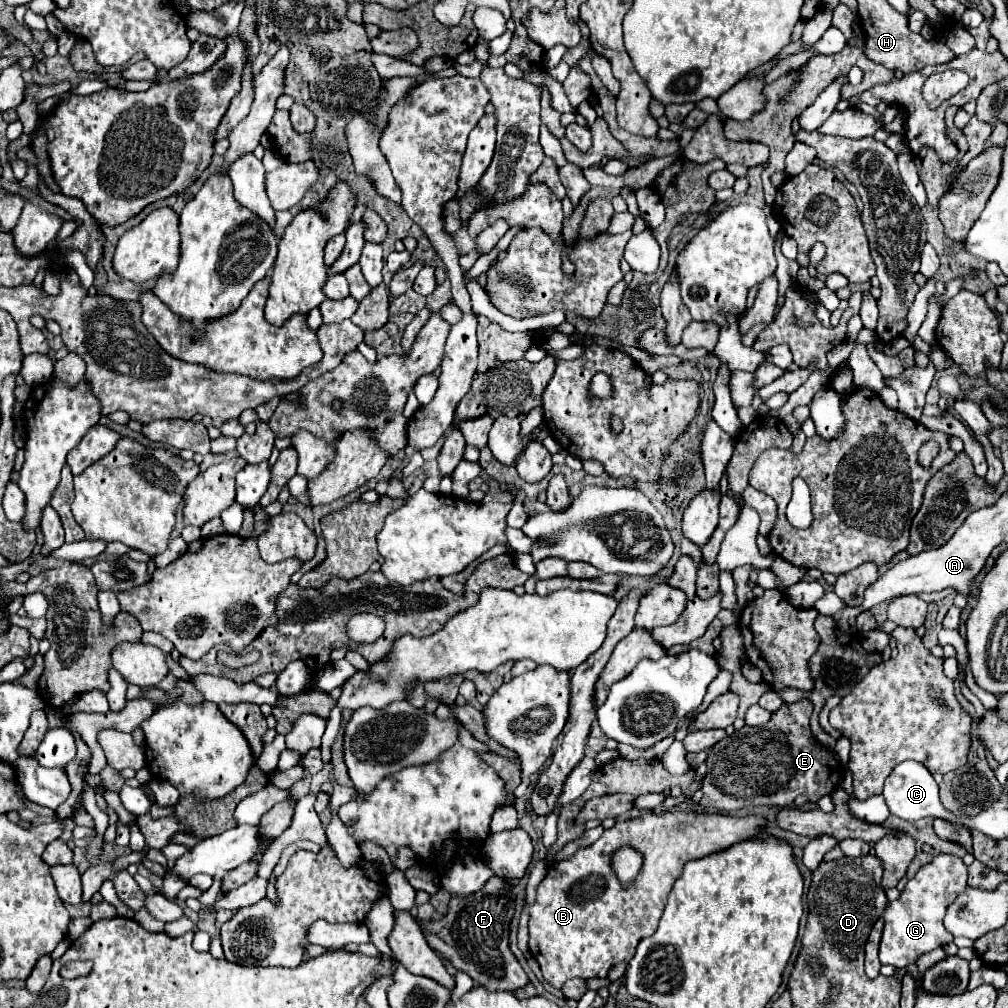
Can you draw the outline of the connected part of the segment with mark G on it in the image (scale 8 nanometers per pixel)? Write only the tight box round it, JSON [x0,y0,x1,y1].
[878,854,968,970]

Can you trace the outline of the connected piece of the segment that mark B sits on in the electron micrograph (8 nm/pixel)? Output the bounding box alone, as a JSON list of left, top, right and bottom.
[530,812,766,988]

